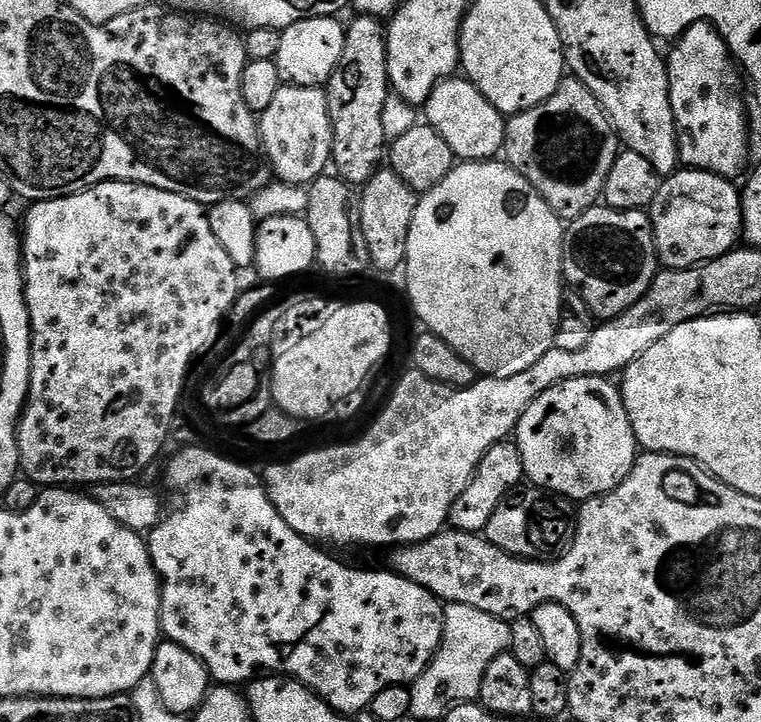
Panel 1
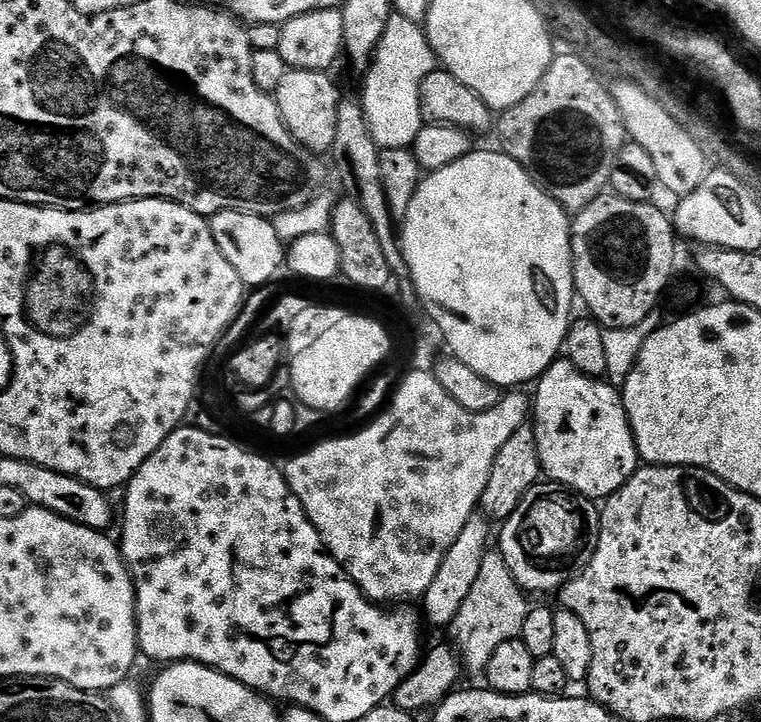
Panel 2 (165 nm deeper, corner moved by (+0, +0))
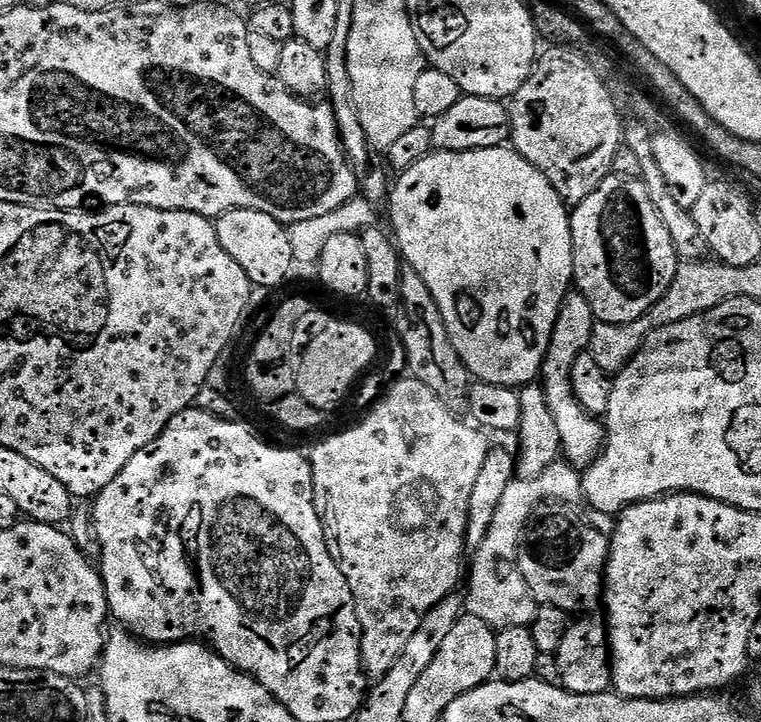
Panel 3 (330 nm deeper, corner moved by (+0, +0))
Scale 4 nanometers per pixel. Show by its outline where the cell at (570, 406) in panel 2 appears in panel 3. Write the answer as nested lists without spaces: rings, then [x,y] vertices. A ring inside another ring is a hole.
[[[569,291],[558,310],[558,318],[542,369],[542,387],[546,394],[546,402],[550,402],[550,412],[558,422],[563,459],[577,470],[591,468],[606,443],[605,425],[597,417],[591,416],[578,402],[578,398],[574,398],[574,390],[570,382],[570,370],[574,370],[574,358],[578,358],[581,352],[588,351],[588,343],[597,323],[594,310],[590,310],[590,302],[586,302],[586,298],[582,298],[580,292]]]

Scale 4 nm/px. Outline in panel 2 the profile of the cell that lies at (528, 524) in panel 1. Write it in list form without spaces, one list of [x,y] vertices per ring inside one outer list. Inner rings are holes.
[[[538,482],[518,502],[518,510],[499,525],[498,551],[525,593],[556,594],[590,562],[599,529],[597,509],[585,497],[551,482]]]

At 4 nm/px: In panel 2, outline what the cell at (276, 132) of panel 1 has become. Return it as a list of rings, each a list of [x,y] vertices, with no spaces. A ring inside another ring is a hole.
[[[289,68],[274,93],[276,105],[282,114],[282,122],[286,122],[296,141],[313,154],[327,153],[331,149],[334,130],[338,127],[338,106],[342,93],[330,77],[328,72]]]

